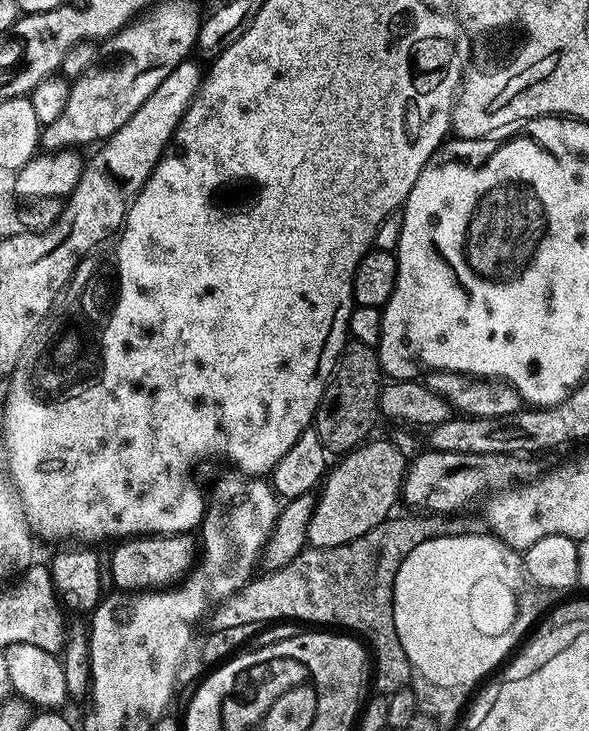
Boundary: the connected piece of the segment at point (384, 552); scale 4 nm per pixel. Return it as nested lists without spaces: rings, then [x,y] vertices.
[[[424,514],[428,516],[400,516],[389,518],[374,526],[374,530],[366,530],[362,538],[354,538],[354,542],[346,542],[333,548],[305,547],[304,551],[286,566],[265,571],[265,576],[258,580],[249,579],[241,583],[232,595],[219,601],[211,609],[212,617],[208,620],[208,628],[213,632],[231,630],[234,626],[255,624],[263,626],[267,620],[309,620],[312,626],[335,626],[355,634],[366,645],[370,653],[370,664],[376,667],[376,688],[380,694],[399,692],[409,683],[412,664],[406,658],[406,650],[402,650],[402,642],[398,642],[398,630],[394,630],[394,582],[402,562],[423,540],[433,540],[439,536],[450,536],[453,533],[464,534],[469,531],[464,520],[446,519],[440,514]]]

